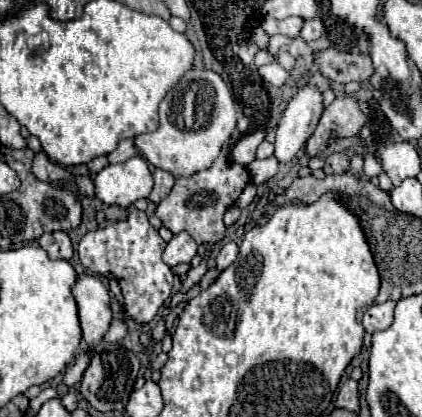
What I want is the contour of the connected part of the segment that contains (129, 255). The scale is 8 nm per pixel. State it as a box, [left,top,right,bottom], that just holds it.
[77,207,173,323]

